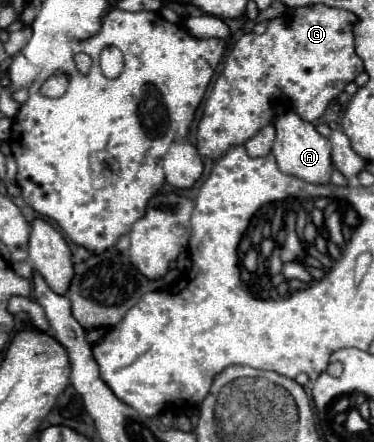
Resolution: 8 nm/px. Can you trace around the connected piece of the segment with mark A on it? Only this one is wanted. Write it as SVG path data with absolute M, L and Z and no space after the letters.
M277 109L273 125L275 125L277 135L275 135L271 153L277 159L279 169L287 175L295 175L295 177L309 181L309 183L327 183L329 177L331 177L331 171L333 171L329 141L323 135L319 135L311 123L303 121L293 111Z

